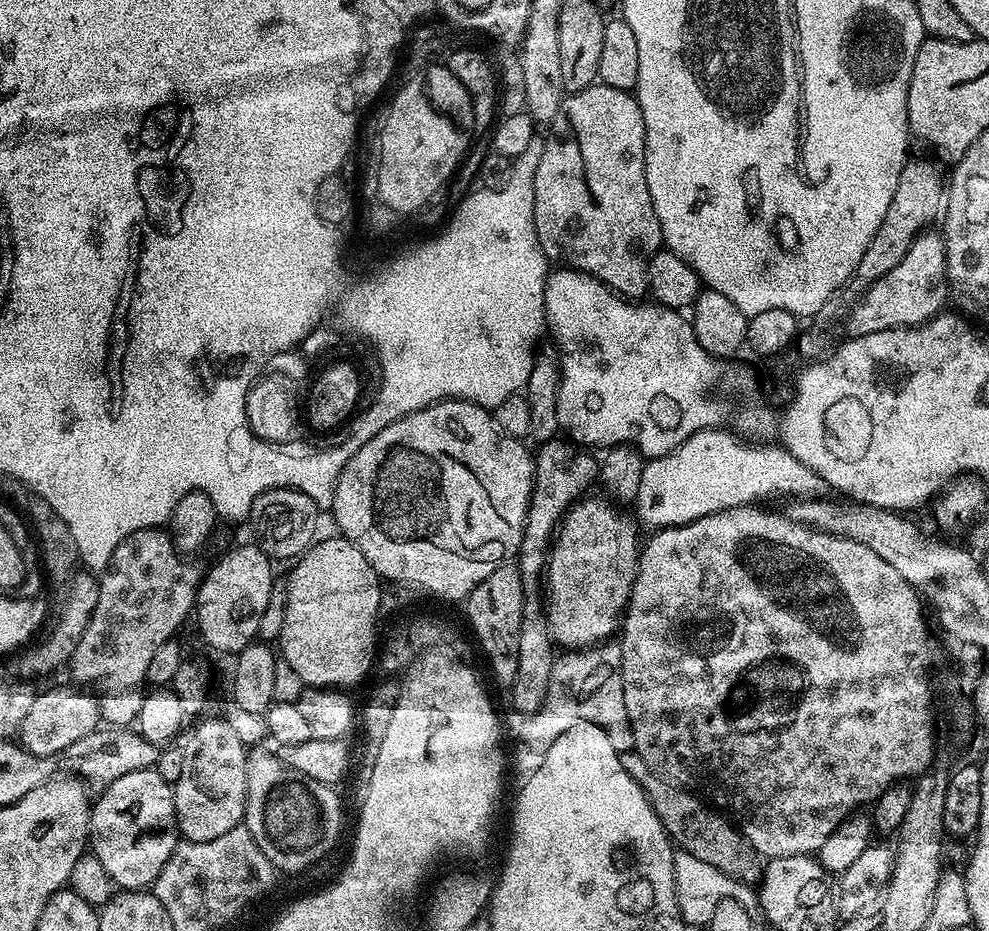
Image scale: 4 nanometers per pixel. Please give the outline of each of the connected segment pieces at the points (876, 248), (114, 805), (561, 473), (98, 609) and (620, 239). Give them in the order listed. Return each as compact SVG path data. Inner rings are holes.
M912 158L905 163L898 178L898 190L894 190L894 198L890 198L890 210L886 210L886 218L882 226L878 226L878 234L874 234L870 246L862 254L850 281L850 288L856 294L863 293L878 278L890 274L890 270L894 270L894 266L898 266L898 262L906 258L906 250L910 250L916 237L931 225L928 223L935 216L937 219L941 215L946 200L946 184L945 181L940 181L941 169L931 159L928 160Z
M155 767L143 768L122 774L122 778L97 796L88 822L90 852L102 862L117 889L151 889L178 843L173 785L168 784Z
M556 437L553 440L548 440L546 443L537 447L534 459L536 461L535 468L535 483L532 487L531 502L528 504L527 522L524 523L524 532L522 538L522 546L516 555L516 563L523 580L523 586L527 591L524 597L523 616L520 626L520 641L518 645L518 672L511 683L512 702L516 709L522 711L523 715L529 716L537 709L543 707L545 696L550 684L550 674L554 659L556 657L556 646L549 634L549 626L547 617L544 614L543 599L539 593L532 592L532 588L536 589L541 585L543 572L547 565L548 549L551 547L555 530L563 519L563 515L568 511L573 503L583 497L586 489L592 482L599 477L599 461L584 449L581 445L574 443L566 438Z
M163 527L143 528L130 533L116 547L106 571L99 577L98 606L94 606L94 614L90 614L90 622L86 622L78 646L74 646L70 669L77 685L91 686L98 693L103 719L109 725L128 726L135 721L145 697L139 688L146 684L150 660L158 646L173 639L177 635L175 632L183 626L184 619L193 615L202 572L187 562Z
M599 82L591 84L586 90L564 96L557 116L553 118L547 131L549 131L548 136L543 137L544 149L538 158L538 166L534 170L534 230L538 234L538 242L544 251L545 260L553 265L573 268L575 272L584 272L588 276L598 278L618 296L643 297L640 295L648 292L648 260L654 253L661 251L664 235L662 226L658 222L658 214L654 214L654 202L650 202L650 186L646 186L646 170L644 169L646 126L635 95L632 92L614 90Z

